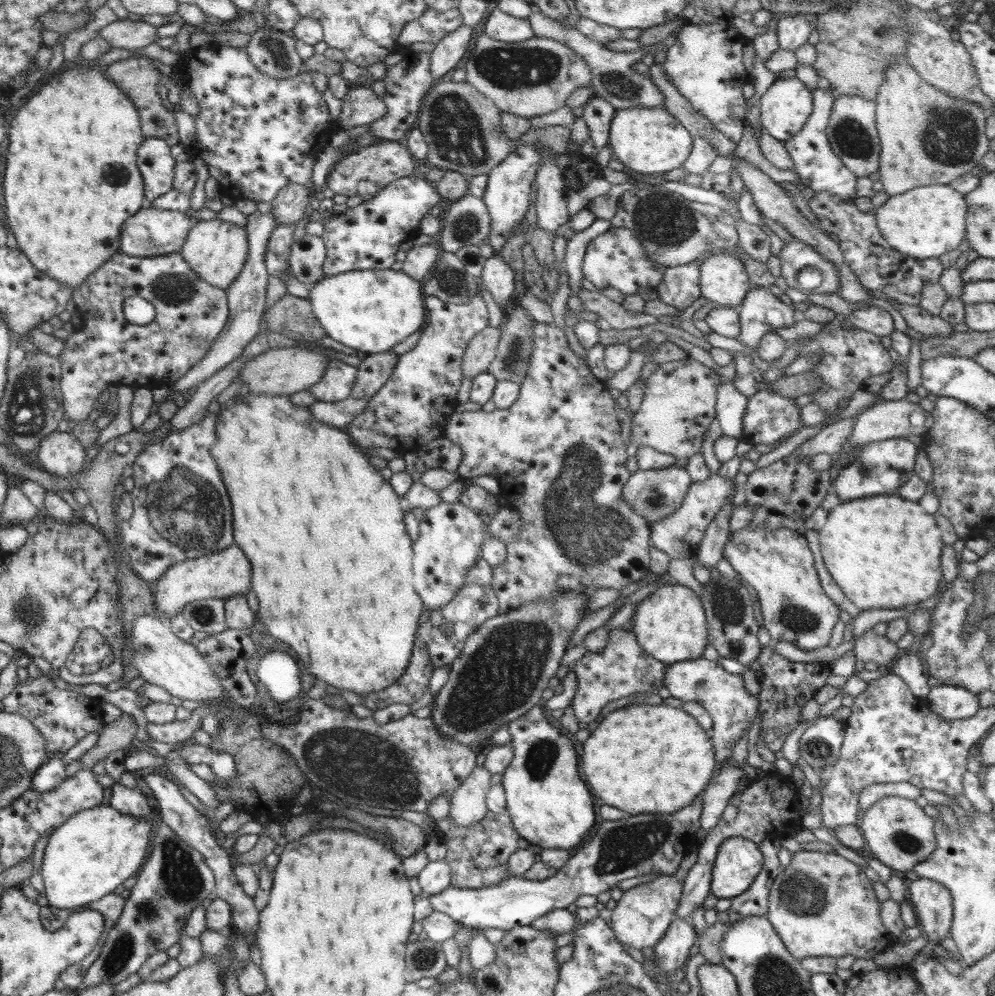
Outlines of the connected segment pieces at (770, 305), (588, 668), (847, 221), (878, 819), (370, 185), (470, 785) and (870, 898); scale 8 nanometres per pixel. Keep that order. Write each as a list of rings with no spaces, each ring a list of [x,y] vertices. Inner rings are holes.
[[[755,285],[748,290],[748,294],[744,297],[741,306],[738,308],[738,312],[740,334],[737,336],[737,340],[742,346],[752,348],[752,350],[758,350],[760,341],[766,332],[794,326],[794,322],[796,321],[794,319],[794,311],[789,305],[778,299],[770,290]]]
[[[627,627],[615,628],[609,632],[609,640],[602,652],[588,651],[574,663],[578,688],[570,703],[579,722],[587,725],[594,722],[602,708],[618,698],[638,692],[658,693],[664,686],[667,664],[646,654],[636,636]]]
[[[814,191],[809,201],[810,210],[820,220],[820,228],[838,236],[839,248],[843,253],[848,267],[854,271],[858,280],[871,291],[880,290],[888,297],[909,305],[920,304],[924,283],[936,283],[940,280],[943,267],[937,258],[906,257],[897,252],[884,240],[882,232],[876,224],[875,209],[862,212],[854,203],[844,202],[835,194],[824,191]]]
[[[884,796],[861,814],[858,827],[868,850],[876,860],[891,869],[908,872],[914,865],[926,860],[936,849],[933,818],[930,818],[915,800],[900,796]]]
[[[379,140],[372,145],[355,148],[346,156],[340,156],[328,174],[326,186],[334,194],[348,197],[360,196],[362,200],[370,200],[387,184],[412,175],[416,170],[414,159],[415,157],[410,154],[404,141]]]
[[[476,766],[452,793],[449,816],[456,826],[470,826],[486,816],[489,810],[485,800],[492,786],[491,775],[484,766]]]
[[[802,850],[792,854],[790,865],[783,867],[773,880],[765,915],[780,936],[787,952],[798,961],[816,956],[854,956],[856,959],[874,959],[894,943],[880,918],[881,903],[874,893],[873,882],[866,877],[863,867],[847,860],[837,852]]]

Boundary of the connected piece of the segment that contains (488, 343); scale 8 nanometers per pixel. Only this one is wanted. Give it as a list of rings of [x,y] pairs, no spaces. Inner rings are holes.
[[[488,324],[484,330],[472,337],[462,357],[463,376],[472,380],[478,374],[487,372],[496,356],[501,336],[501,327],[496,328]]]

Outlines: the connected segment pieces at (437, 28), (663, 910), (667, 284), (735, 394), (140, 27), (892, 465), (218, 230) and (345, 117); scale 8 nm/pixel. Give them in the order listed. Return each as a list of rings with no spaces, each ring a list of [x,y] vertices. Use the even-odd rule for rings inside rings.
[[[427,8],[420,19],[405,24],[400,36],[397,37],[397,45],[403,49],[409,48],[414,42],[436,44],[446,34],[457,30],[463,24],[457,8],[442,13]]]
[[[660,874],[658,878],[646,884],[638,884],[625,890],[612,911],[612,930],[615,938],[622,945],[626,944],[636,950],[656,946],[676,916],[682,890],[682,882],[675,875],[668,874]]]
[[[735,248],[732,249],[717,249],[716,251],[711,251],[710,253],[705,253],[698,260],[690,262],[688,264],[680,264],[680,266],[665,267],[664,268],[664,278],[662,282],[655,287],[658,294],[658,299],[664,301],[664,304],[670,304],[678,310],[684,310],[688,308],[695,300],[701,296],[701,288],[699,286],[699,276],[700,276],[700,263],[706,259],[709,254],[723,254],[723,252],[729,252],[736,257],[736,259],[742,260],[742,258],[736,256]]]
[[[723,383],[718,387],[716,420],[720,422],[724,435],[742,439],[744,434],[742,417],[747,404],[748,398],[733,383]]]
[[[130,19],[110,22],[99,31],[99,38],[111,48],[126,50],[142,49],[158,40],[154,26],[143,20],[133,22]]]
[[[906,437],[872,442],[860,448],[852,460],[843,465],[840,475],[832,482],[832,491],[838,494],[841,502],[874,495],[896,495],[897,491],[914,474],[919,449]]]
[[[220,219],[196,221],[188,232],[186,242],[179,253],[206,284],[226,290],[240,274],[249,254],[247,232],[244,226],[238,226]]]
[[[370,84],[350,87],[342,99],[340,108],[340,129],[350,130],[362,124],[372,124],[382,119],[386,113],[386,106],[379,96],[374,94]]]

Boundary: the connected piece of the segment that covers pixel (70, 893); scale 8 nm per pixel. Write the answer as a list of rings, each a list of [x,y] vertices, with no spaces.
[[[98,805],[72,814],[49,836],[42,860],[42,880],[49,905],[76,908],[114,892],[120,884],[130,884],[150,852],[156,813],[135,820],[112,806]]]

